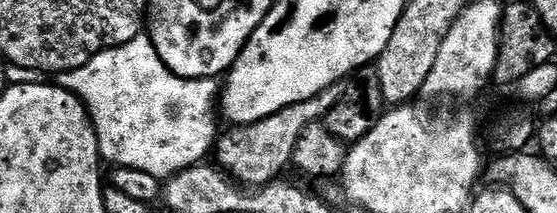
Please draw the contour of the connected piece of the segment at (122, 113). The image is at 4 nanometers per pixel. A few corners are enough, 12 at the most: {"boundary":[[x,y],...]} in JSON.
{"boundary":[[146,32],[60,82],[99,150],[144,176],[144,154],[216,102]]}

